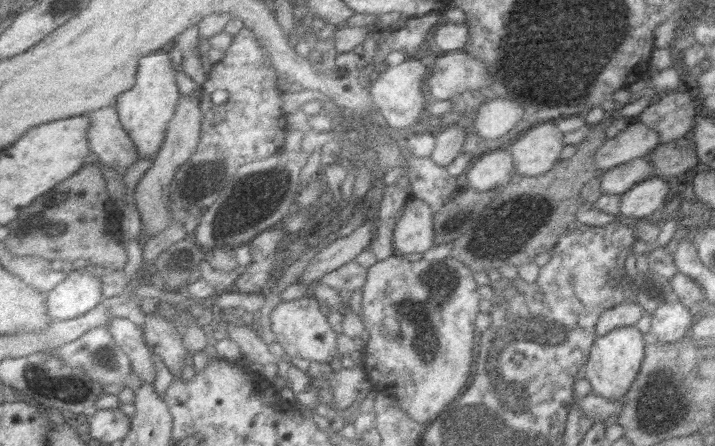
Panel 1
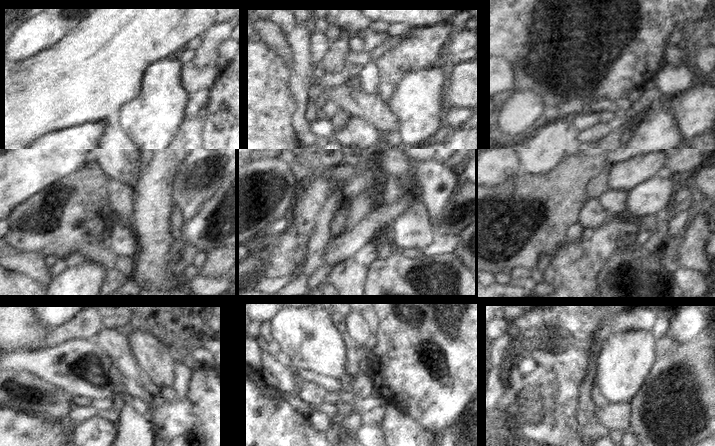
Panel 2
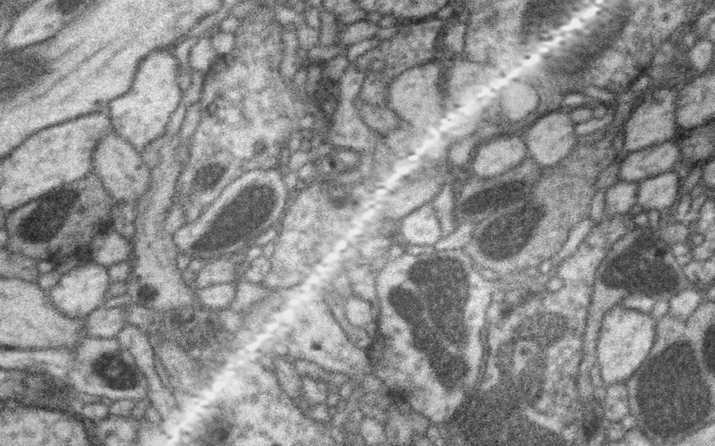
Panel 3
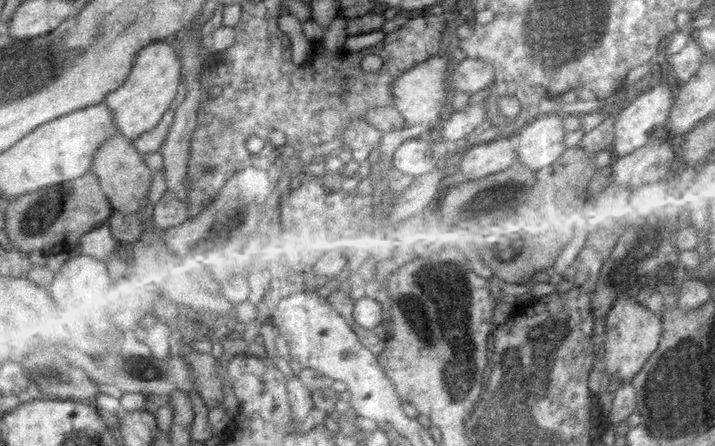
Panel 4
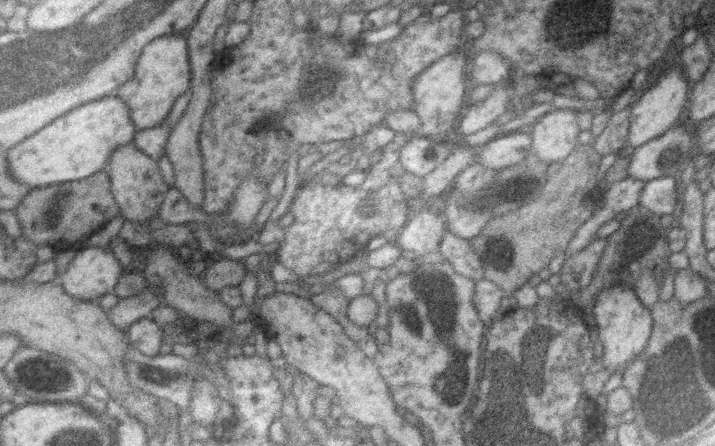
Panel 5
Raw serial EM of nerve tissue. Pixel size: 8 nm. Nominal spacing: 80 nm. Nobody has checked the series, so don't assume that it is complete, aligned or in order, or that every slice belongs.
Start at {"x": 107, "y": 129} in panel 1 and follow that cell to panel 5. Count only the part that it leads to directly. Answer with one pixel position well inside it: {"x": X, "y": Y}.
{"x": 136, "y": 183}

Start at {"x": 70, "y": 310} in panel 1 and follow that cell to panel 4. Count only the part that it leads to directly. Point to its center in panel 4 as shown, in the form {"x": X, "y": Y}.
{"x": 80, "y": 285}

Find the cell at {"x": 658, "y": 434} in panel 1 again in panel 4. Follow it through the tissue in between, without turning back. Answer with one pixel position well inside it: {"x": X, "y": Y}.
{"x": 708, "y": 368}

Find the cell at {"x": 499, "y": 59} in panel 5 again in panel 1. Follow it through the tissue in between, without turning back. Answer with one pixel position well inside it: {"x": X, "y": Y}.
{"x": 454, "y": 73}

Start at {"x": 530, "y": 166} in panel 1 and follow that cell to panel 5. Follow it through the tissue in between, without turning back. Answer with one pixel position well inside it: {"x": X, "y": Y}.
{"x": 552, "y": 138}

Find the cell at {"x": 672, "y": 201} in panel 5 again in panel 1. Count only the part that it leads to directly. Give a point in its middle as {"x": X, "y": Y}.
{"x": 647, "y": 199}

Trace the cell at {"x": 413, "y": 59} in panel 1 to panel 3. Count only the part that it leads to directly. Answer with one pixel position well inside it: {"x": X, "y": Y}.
{"x": 416, "y": 96}

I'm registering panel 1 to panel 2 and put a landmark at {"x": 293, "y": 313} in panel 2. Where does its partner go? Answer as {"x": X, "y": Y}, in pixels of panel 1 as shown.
{"x": 286, "y": 306}

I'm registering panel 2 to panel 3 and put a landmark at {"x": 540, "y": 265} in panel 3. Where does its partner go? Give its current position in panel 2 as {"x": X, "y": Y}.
{"x": 536, "y": 269}

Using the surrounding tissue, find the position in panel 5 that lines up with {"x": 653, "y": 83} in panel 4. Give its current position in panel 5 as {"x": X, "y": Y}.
{"x": 662, "y": 81}

